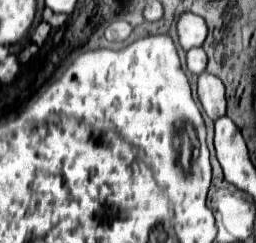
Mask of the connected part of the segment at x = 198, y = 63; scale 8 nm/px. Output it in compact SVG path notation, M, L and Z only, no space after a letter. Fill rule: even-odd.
M191 48L187 52L187 68L189 68L189 72L201 74L201 72L205 72L205 66L207 66L205 50L203 48Z

